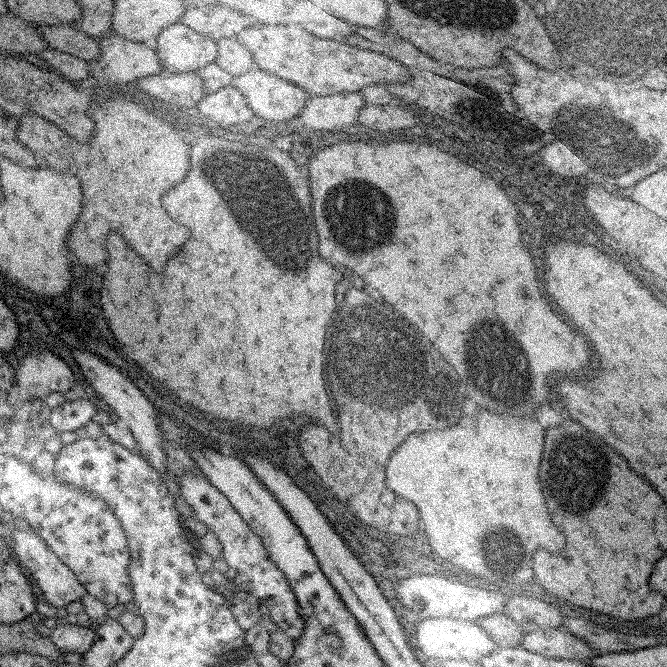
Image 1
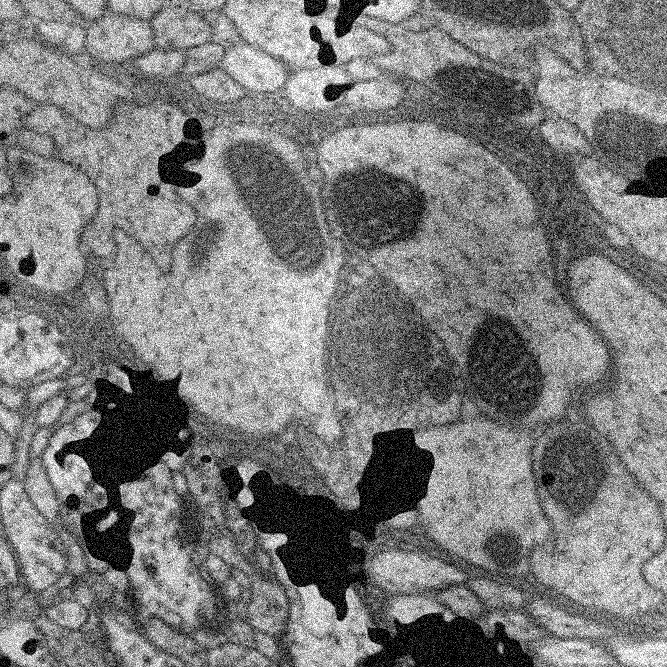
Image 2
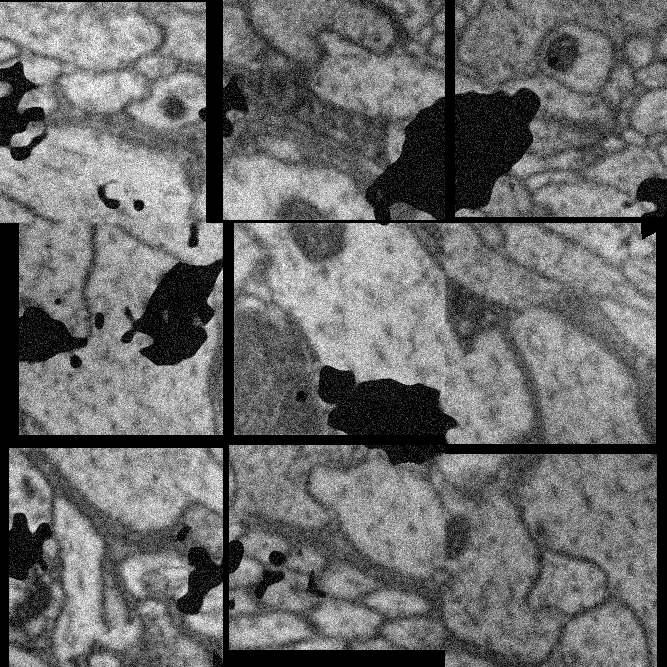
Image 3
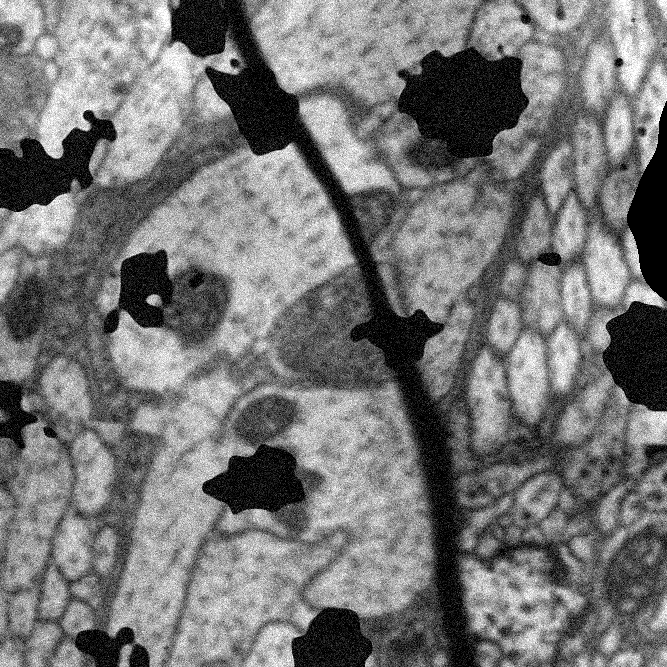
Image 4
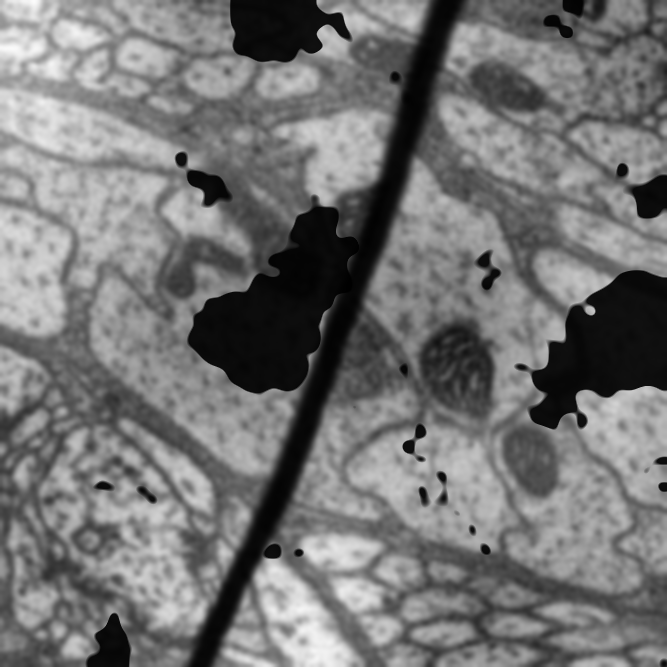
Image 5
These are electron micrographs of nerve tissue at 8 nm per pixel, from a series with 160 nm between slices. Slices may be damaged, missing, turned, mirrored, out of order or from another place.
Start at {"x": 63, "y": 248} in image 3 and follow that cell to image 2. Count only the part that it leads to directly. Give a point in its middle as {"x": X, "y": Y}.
{"x": 135, "y": 161}

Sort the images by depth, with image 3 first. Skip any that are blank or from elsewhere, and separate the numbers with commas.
3, 4, 5, 2, 1

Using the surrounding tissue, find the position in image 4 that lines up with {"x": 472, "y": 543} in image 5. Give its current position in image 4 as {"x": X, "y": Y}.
{"x": 487, "y": 218}

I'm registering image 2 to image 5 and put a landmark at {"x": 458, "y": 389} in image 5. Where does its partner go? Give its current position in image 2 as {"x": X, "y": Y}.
{"x": 504, "y": 416}

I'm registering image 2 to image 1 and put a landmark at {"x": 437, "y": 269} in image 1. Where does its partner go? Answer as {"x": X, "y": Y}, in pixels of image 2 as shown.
{"x": 437, "y": 250}

